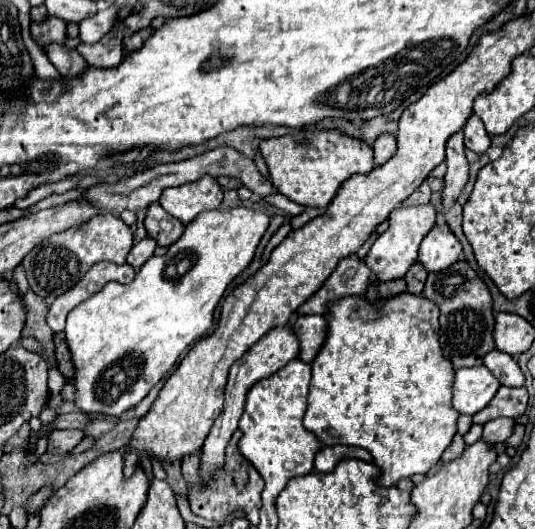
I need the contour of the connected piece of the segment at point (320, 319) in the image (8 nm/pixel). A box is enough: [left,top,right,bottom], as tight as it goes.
[293,315,327,363]

